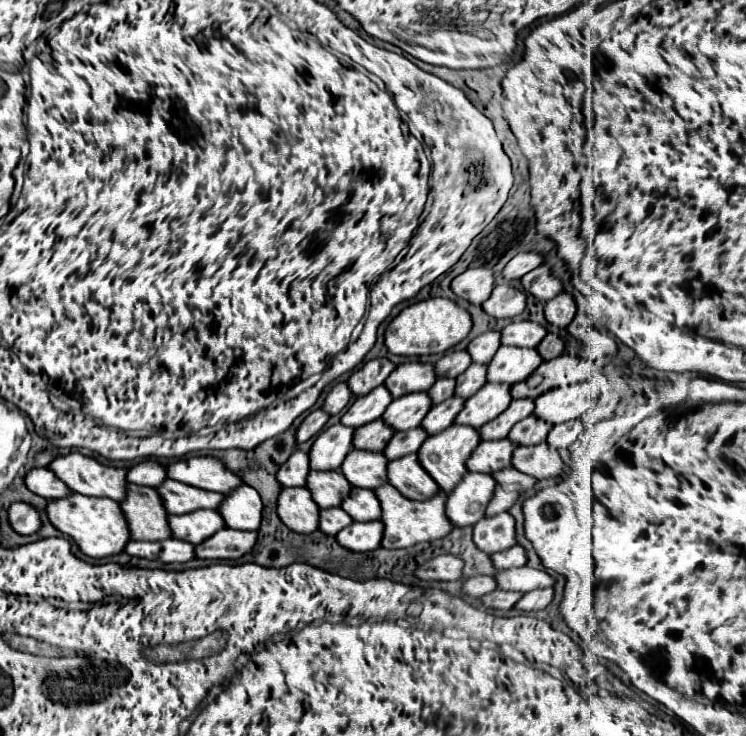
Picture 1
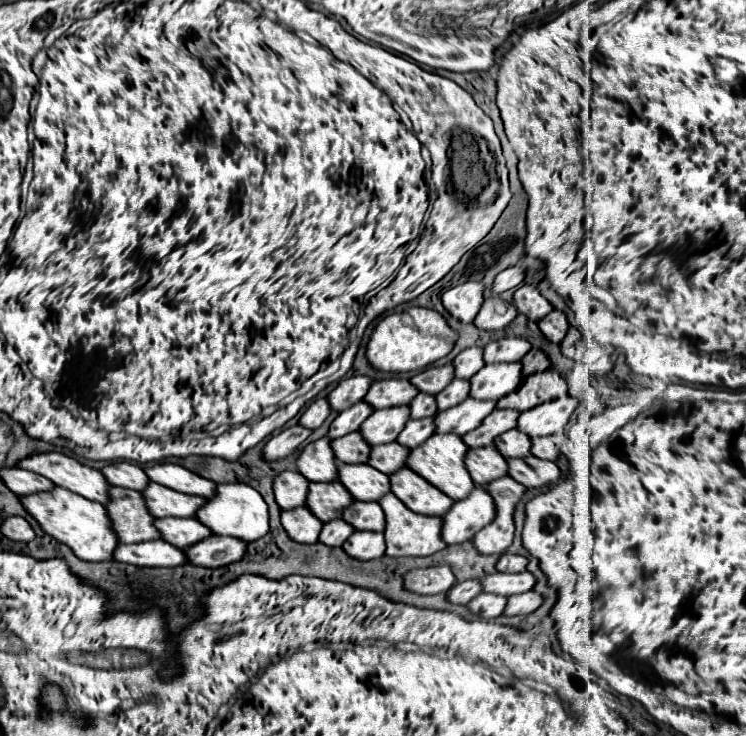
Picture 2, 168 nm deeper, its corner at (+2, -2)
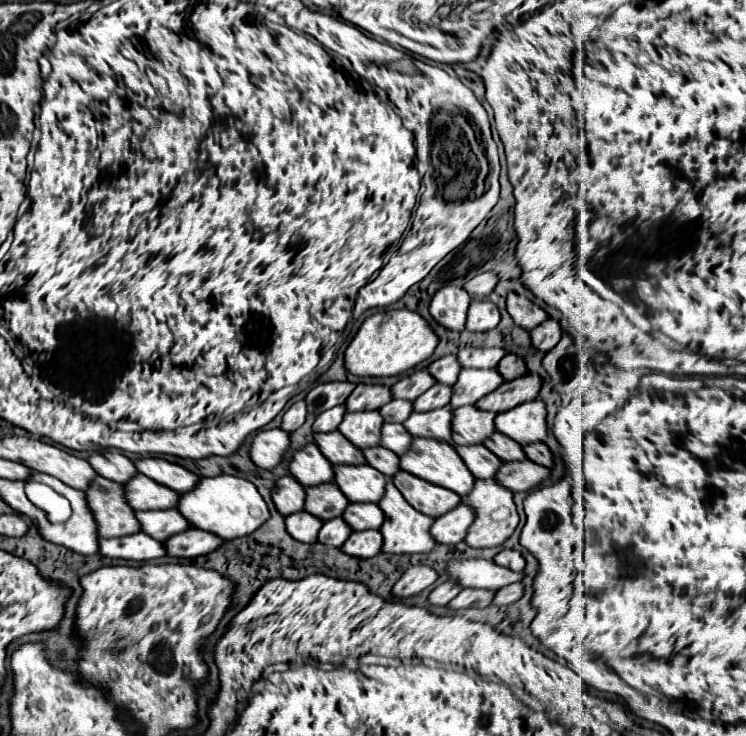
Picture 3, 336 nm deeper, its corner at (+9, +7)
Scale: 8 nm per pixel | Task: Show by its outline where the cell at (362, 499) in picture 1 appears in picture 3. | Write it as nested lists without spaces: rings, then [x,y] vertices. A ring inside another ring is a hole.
[[[350,503],[342,519],[352,527],[352,531],[366,531],[366,529],[380,529],[384,513],[380,513],[380,507],[372,503]]]

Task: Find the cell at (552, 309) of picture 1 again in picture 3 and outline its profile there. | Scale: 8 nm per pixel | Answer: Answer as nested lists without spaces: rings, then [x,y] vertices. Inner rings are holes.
[[[546,319],[544,323],[540,323],[536,329],[530,331],[530,339],[532,339],[532,345],[534,349],[542,351],[542,353],[548,353],[550,349],[554,349],[558,345],[562,337],[562,331],[560,331],[560,325],[558,321],[554,319]]]

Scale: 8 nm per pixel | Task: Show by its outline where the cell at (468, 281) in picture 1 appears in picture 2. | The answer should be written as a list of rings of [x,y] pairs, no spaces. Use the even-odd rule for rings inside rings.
[[[463,282],[453,288],[449,288],[441,300],[449,314],[459,318],[461,322],[473,322],[481,304],[483,304],[483,282]]]

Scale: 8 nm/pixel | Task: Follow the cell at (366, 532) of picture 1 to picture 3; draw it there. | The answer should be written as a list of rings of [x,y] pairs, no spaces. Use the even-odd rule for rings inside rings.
[[[354,531],[342,545],[342,551],[346,555],[358,557],[358,559],[376,557],[380,549],[382,549],[382,535],[378,531]]]

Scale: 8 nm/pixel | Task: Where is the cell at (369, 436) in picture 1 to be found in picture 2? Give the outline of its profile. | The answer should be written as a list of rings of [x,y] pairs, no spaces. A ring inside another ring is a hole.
[[[351,432],[343,438],[331,440],[331,448],[335,452],[335,458],[345,462],[345,464],[367,462],[367,456],[369,456],[369,450],[371,450],[371,446],[361,436],[361,432]]]

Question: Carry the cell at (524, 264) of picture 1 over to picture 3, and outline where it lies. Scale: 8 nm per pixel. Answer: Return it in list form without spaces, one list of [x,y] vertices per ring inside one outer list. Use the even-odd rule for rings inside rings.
[[[482,273],[482,275],[476,275],[470,281],[466,281],[462,285],[462,289],[466,293],[470,293],[474,299],[476,297],[488,297],[492,293],[492,289],[496,287],[496,283],[498,283],[498,277],[494,273]]]

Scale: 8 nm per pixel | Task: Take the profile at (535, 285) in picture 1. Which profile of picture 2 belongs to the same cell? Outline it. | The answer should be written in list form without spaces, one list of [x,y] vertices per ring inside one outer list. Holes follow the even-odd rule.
[[[525,284],[525,286],[519,286],[515,290],[515,306],[521,314],[525,314],[527,318],[539,322],[543,316],[547,316],[553,306],[551,302],[539,292],[539,288],[535,284]]]

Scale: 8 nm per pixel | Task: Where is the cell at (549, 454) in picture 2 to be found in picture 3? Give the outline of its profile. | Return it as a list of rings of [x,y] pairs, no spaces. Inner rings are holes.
[[[532,443],[532,445],[524,447],[524,453],[526,453],[526,457],[530,461],[540,463],[540,465],[552,469],[552,453],[550,453],[550,449],[548,449],[546,443]]]

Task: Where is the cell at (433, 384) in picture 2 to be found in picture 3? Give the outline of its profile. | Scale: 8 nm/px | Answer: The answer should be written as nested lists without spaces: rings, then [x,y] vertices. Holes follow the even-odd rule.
[[[420,369],[408,377],[402,377],[396,385],[390,387],[392,399],[406,399],[406,401],[414,401],[416,397],[420,397],[426,389],[430,389],[434,385],[432,375],[428,375],[426,369]]]

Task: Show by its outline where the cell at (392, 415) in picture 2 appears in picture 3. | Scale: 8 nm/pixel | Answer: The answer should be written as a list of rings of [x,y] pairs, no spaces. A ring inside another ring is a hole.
[[[358,411],[358,413],[346,413],[344,421],[340,423],[340,433],[352,441],[352,445],[366,449],[376,447],[380,441],[380,429],[384,419],[378,411]]]

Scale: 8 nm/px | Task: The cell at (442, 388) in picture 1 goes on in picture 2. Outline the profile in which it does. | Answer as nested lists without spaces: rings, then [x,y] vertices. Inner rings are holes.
[[[419,392],[417,398],[411,402],[411,418],[425,418],[437,412],[437,400],[433,394]]]

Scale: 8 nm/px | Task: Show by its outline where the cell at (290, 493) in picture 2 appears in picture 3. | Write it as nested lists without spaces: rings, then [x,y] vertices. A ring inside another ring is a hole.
[[[290,475],[280,477],[274,491],[272,491],[272,501],[274,501],[278,513],[284,517],[302,511],[304,497],[306,497],[304,487],[298,481],[294,481],[294,477],[290,477]]]

